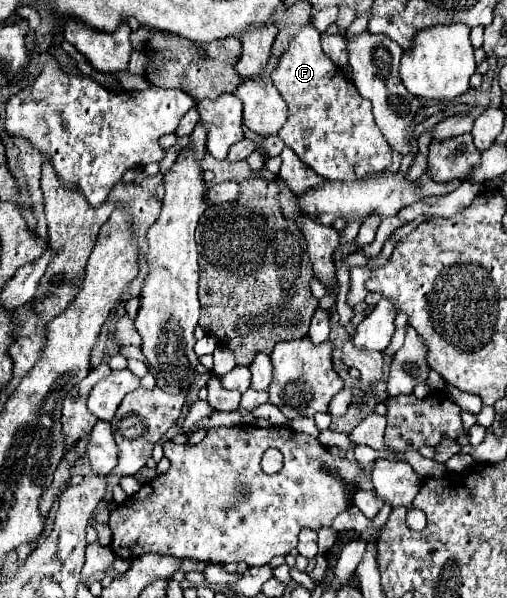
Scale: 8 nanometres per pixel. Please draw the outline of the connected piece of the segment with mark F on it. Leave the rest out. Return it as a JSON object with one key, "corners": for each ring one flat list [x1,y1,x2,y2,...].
{"corners":[[313,24,303,26,271,74,275,88,289,106,289,118,277,136,325,180,379,176,391,168,391,148,375,126,371,102,367,102,345,72,327,58,321,50,319,36]]}

